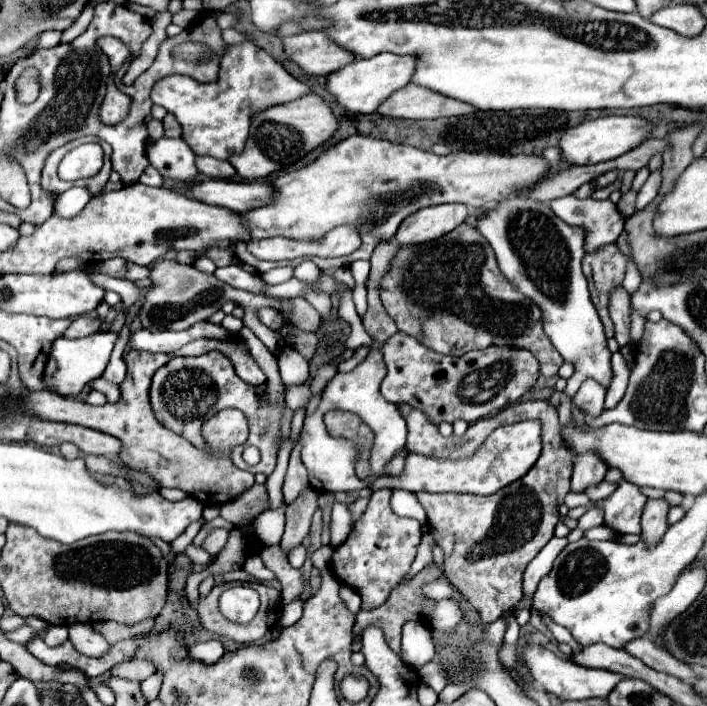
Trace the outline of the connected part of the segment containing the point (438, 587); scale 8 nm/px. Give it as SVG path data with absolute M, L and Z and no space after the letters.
M441 579L441 581L433 581L433 583L427 583L427 585L423 585L421 589L423 589L425 597L427 597L427 599L433 599L433 601L447 599L449 593L451 593L449 583L443 583L443 579Z

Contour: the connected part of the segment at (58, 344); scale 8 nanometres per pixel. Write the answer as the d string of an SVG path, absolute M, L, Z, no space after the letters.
M111 331L95 333L95 335L89 335L89 337L81 337L81 339L59 337L53 343L53 351L51 351L51 355L57 359L59 369L57 369L57 375L45 377L45 383L49 387L55 387L55 391L59 391L61 395L77 395L87 383L91 383L93 379L102 376L118 337L117 333Z

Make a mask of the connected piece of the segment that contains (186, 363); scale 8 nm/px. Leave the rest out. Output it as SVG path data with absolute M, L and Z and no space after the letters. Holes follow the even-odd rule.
M205 353L199 357L175 357L167 365L163 365L155 375L153 375L153 385L151 385L151 407L155 411L157 421L191 441L195 447L207 449L201 437L201 425L209 417L213 417L217 411L233 407L245 413L249 422L249 437L243 447L237 447L233 451L233 463L239 469L245 469L249 473L265 473L271 475L275 469L277 461L277 435L279 435L279 419L281 411L275 405L269 405L263 397L263 385L253 387L249 383L243 383L235 375L235 369L231 367L231 361L223 353ZM247 445L255 445L261 451L261 461L257 465L247 465L241 457L243 449Z

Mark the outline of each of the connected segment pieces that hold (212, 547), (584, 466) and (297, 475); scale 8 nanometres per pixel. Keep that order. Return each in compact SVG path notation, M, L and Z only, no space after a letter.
M211 529L209 535L207 535L205 541L203 541L203 549L205 549L209 555L215 557L215 555L225 547L227 539L229 539L229 531L227 531L227 529Z
M587 451L573 461L573 472L571 477L571 491L584 492L589 486L600 483L607 473L607 463L595 455L593 451Z
M297 443L293 447L293 451L291 451L289 469L287 469L285 483L283 483L283 497L285 497L285 501L295 501L297 495L309 485L307 469L303 467L303 463L299 459L299 451L301 451L301 443Z

